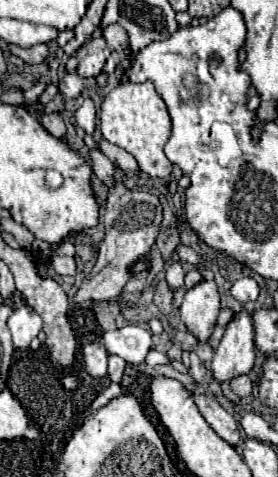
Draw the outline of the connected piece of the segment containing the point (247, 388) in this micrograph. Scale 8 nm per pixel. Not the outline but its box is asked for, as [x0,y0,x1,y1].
[230,375,252,396]

